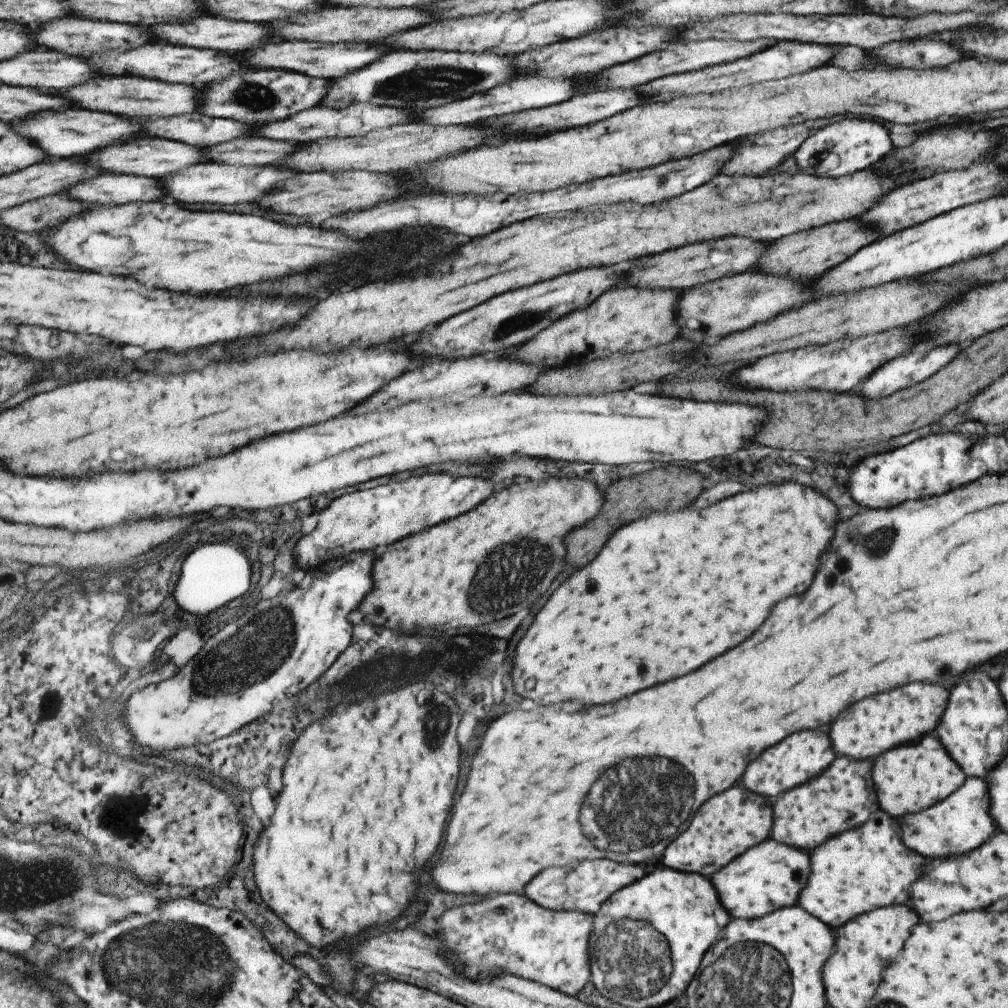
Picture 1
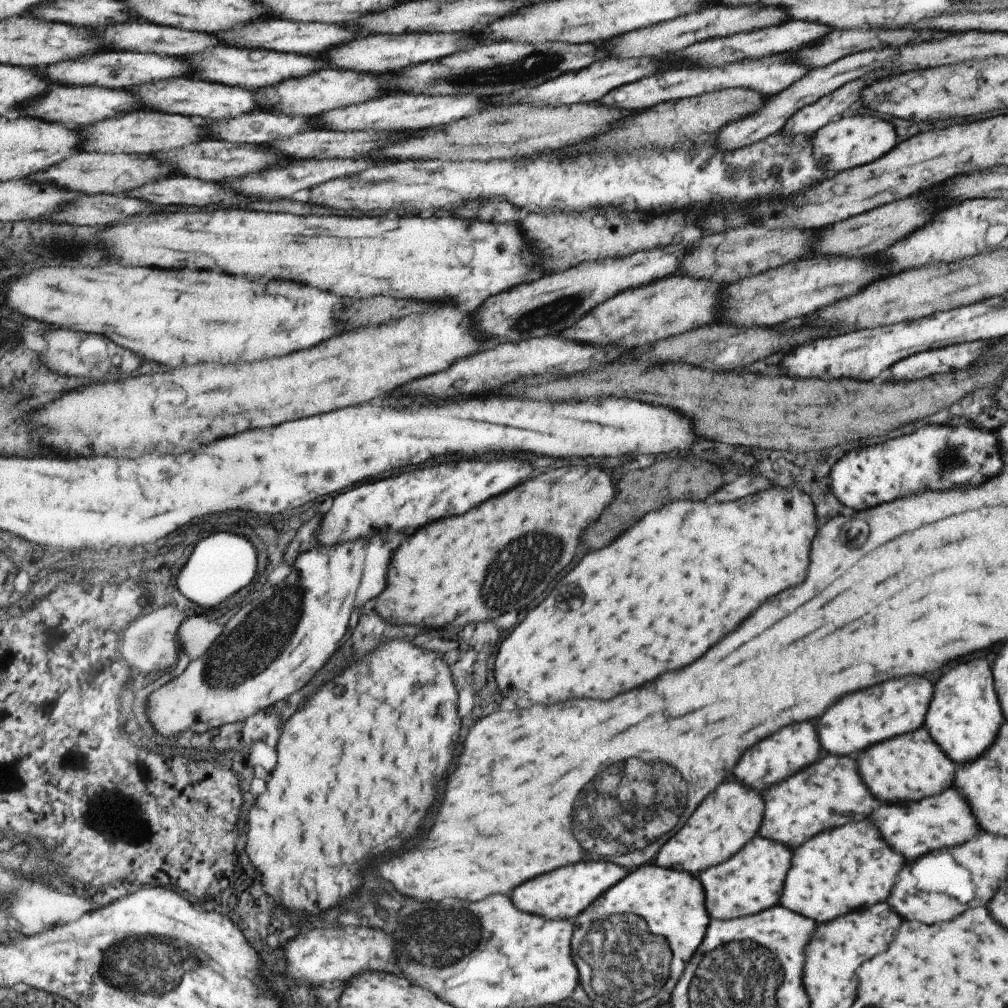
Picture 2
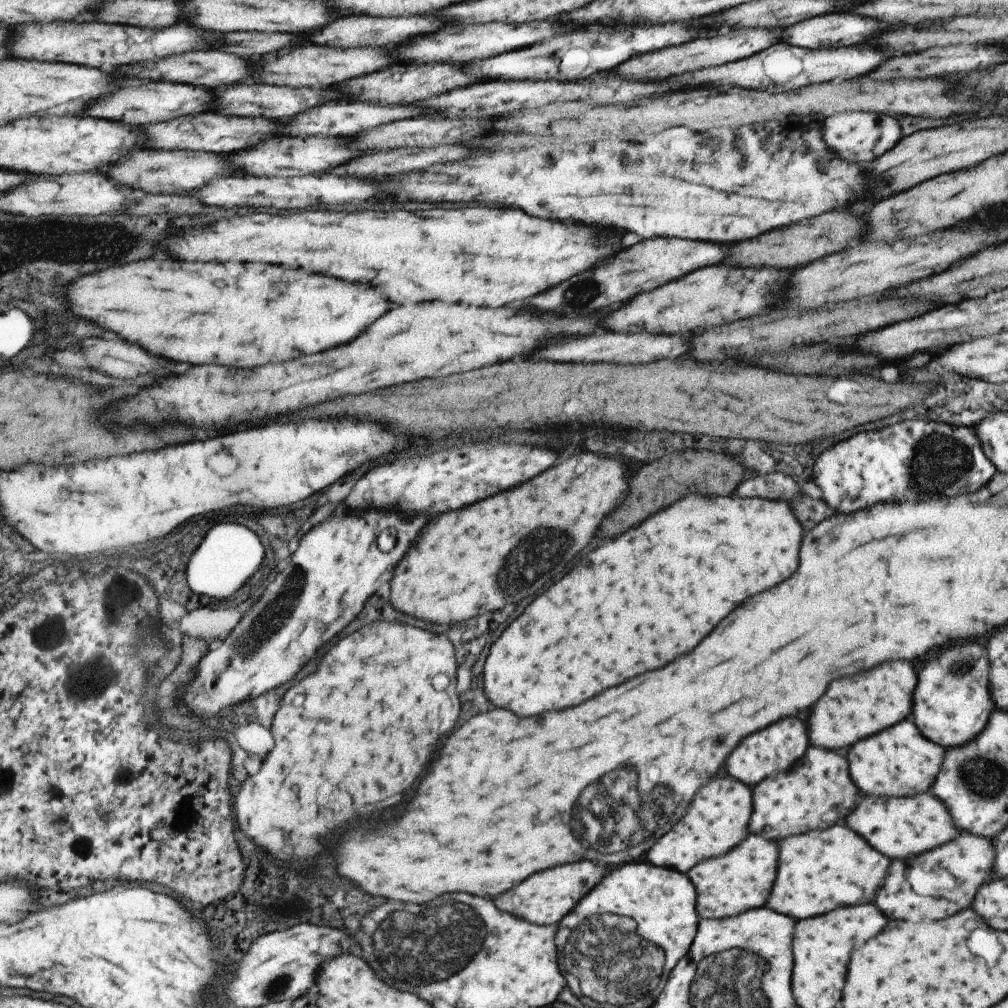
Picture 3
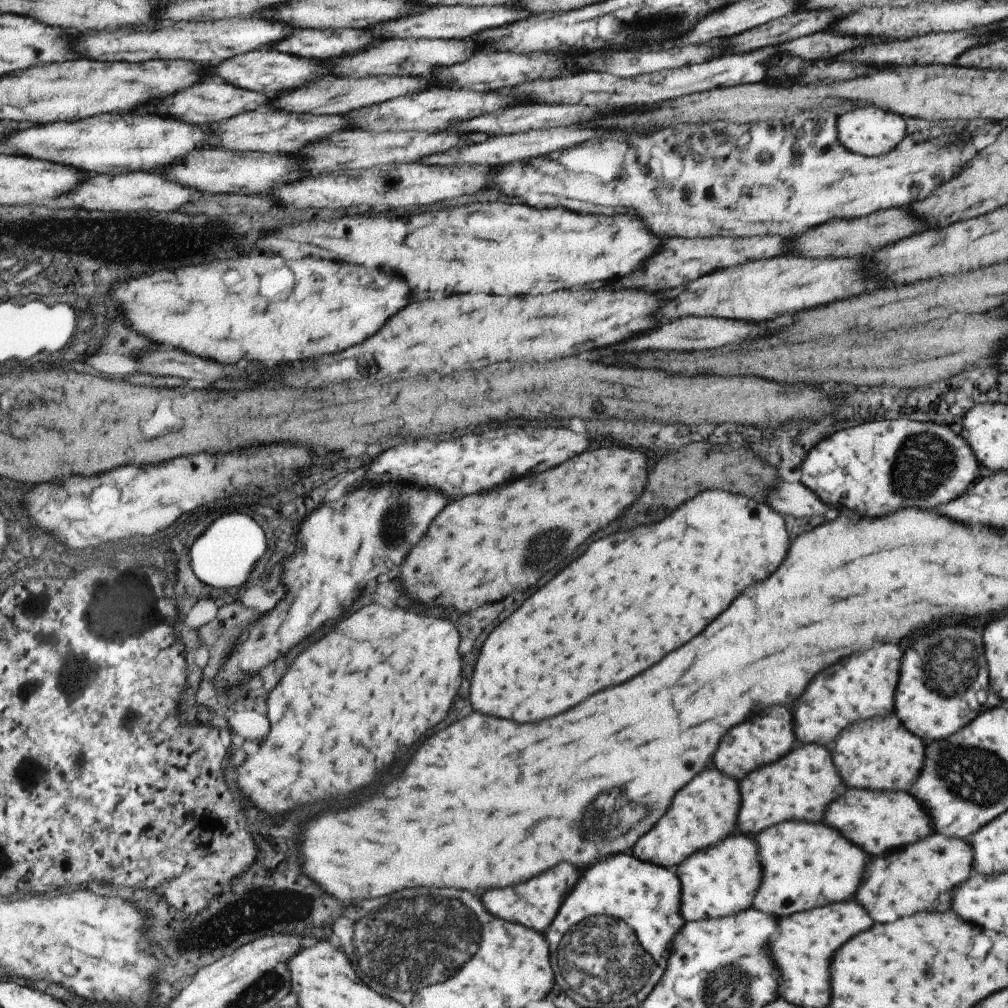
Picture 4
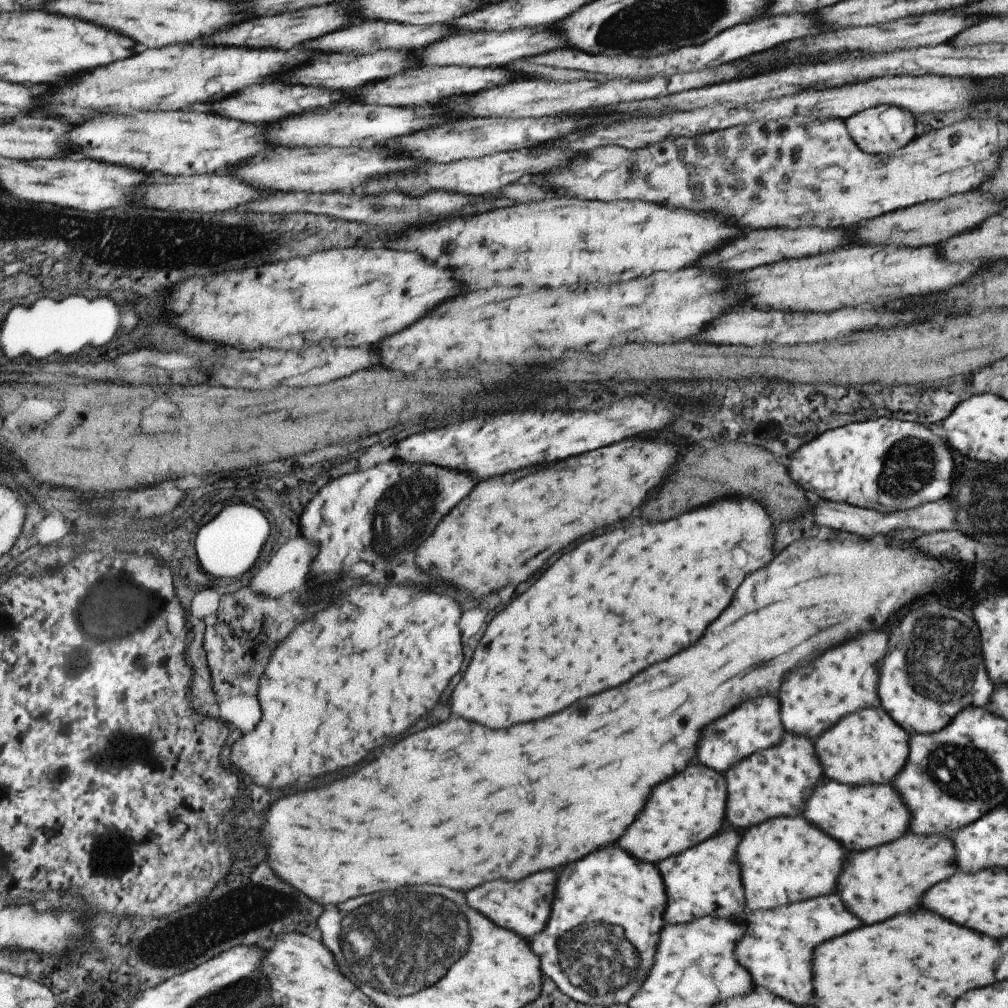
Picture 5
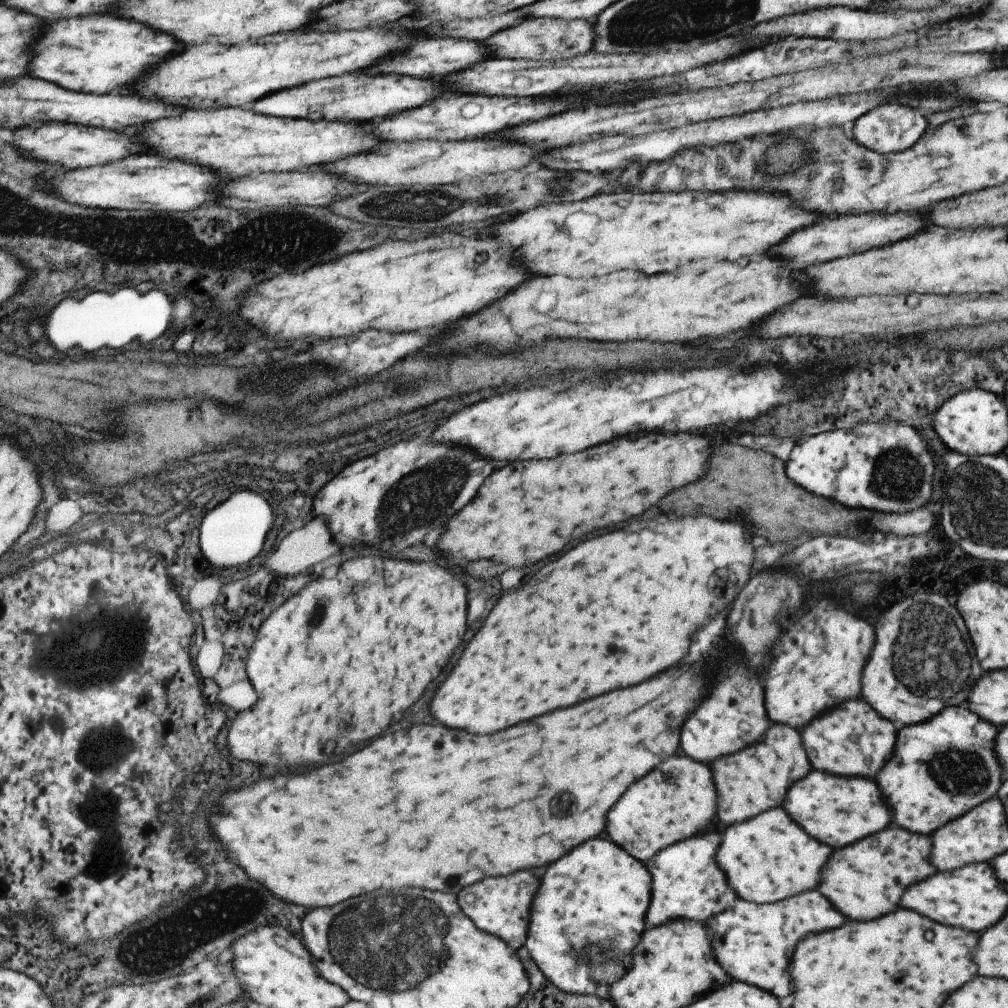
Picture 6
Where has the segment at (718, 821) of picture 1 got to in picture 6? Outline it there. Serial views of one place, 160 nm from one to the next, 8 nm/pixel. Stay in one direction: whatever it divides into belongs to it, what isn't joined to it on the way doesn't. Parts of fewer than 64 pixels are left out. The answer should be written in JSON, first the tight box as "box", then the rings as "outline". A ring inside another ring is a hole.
{"box":[607,756,713,862],"outline":[[[685,756],[665,760],[655,772],[643,776],[611,806],[607,814],[607,836],[627,854],[646,862],[657,850],[689,838],[709,826],[713,818],[713,778],[705,764]]]}

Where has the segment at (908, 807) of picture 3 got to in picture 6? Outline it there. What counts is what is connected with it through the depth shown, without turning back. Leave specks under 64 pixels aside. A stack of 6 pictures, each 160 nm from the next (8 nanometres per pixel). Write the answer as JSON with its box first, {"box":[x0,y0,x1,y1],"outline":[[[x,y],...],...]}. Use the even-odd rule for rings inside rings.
{"box":[783,770,889,844],"outline":[[[811,770],[803,780],[793,783],[783,802],[783,808],[791,816],[791,820],[795,820],[811,838],[823,844],[851,844],[883,830],[889,824],[889,810],[881,800],[881,792],[874,780],[847,780],[815,770]]]}

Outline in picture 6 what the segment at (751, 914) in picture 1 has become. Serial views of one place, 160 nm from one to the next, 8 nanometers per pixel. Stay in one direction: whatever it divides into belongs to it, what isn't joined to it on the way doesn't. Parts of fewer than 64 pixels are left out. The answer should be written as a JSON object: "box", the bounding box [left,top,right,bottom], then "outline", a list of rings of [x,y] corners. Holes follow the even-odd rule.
{"box":[643,832,737,928],"outline":[[[709,832],[703,836],[691,836],[691,838],[665,847],[663,852],[657,852],[653,858],[646,860],[646,869],[651,874],[651,902],[646,910],[645,920],[643,920],[647,924],[647,928],[658,927],[665,922],[671,922],[671,920],[685,919],[705,922],[707,918],[715,916],[717,912],[723,912],[732,907],[733,900],[737,899],[735,892],[727,884],[725,874],[717,868],[718,864],[715,864],[715,852],[719,848],[719,840],[721,840],[721,836],[717,832]]]}

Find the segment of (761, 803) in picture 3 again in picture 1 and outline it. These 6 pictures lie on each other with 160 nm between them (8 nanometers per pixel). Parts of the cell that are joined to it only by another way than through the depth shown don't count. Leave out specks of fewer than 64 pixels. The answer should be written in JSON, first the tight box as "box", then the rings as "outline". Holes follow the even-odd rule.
{"box":[771,756,877,850],"outline":[[[845,756],[835,758],[831,768],[819,778],[792,788],[775,798],[773,804],[773,828],[771,838],[791,844],[799,850],[811,850],[825,842],[829,836],[863,824],[877,810],[877,798],[871,782],[869,760],[849,760]]]}

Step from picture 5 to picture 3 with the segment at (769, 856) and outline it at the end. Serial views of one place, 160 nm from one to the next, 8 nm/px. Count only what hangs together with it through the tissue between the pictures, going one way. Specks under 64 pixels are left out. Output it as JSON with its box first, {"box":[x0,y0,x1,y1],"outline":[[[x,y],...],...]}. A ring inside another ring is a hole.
{"box":[764,824,889,920],"outline":[[[835,824],[827,830],[789,836],[779,842],[775,884],[764,907],[799,920],[825,914],[837,906],[865,904],[873,900],[887,868],[889,860],[847,826]]]}

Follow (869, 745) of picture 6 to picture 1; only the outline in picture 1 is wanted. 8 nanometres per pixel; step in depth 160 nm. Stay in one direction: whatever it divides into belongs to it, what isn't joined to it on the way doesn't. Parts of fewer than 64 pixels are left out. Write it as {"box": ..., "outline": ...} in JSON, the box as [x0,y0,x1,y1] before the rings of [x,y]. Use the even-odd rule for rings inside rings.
{"box":[873,736,965,818],"outline":[[[923,736],[913,743],[877,756],[873,762],[873,784],[877,788],[879,808],[889,816],[897,818],[903,814],[919,812],[933,806],[955,792],[963,784],[965,776],[959,765],[947,754],[944,746],[935,736]]]}

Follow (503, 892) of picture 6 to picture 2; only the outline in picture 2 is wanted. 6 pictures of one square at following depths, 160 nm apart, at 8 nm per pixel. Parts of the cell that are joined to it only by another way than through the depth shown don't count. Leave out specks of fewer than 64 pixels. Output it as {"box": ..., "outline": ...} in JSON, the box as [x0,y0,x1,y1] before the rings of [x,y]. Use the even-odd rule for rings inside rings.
{"box":[511,862,629,920],"outline":[[[577,862],[573,866],[557,868],[543,876],[537,876],[511,892],[511,902],[514,907],[523,912],[542,916],[544,919],[573,920],[583,912],[595,898],[603,894],[610,886],[617,884],[625,875],[629,874],[626,868],[611,862]]]}

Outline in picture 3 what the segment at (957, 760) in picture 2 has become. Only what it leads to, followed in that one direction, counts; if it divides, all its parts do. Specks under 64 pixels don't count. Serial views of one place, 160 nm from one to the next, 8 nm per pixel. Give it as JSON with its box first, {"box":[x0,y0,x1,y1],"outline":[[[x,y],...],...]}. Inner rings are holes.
{"box":[913,644,994,748],"outline":[[[955,644],[927,662],[917,674],[913,694],[913,724],[933,744],[943,748],[962,747],[982,732],[994,710],[987,680],[989,664],[977,644]]]}

